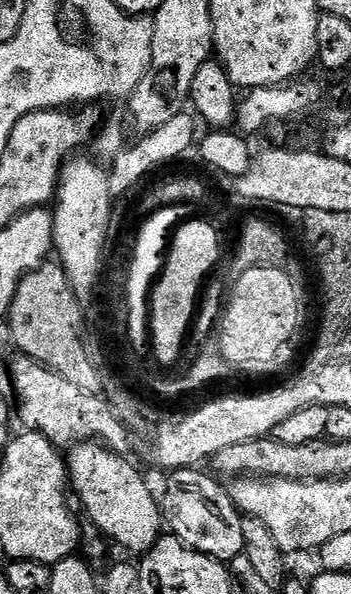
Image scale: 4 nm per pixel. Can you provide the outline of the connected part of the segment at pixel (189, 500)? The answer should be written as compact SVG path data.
M198 467L176 468L168 475L171 477L163 488L163 496L161 492L161 511L166 527L174 539L201 554L220 562L236 560L244 555L246 546L241 532L244 517L231 500L230 491L224 485L222 488L219 485L222 483L214 475L199 471L203 470Z

